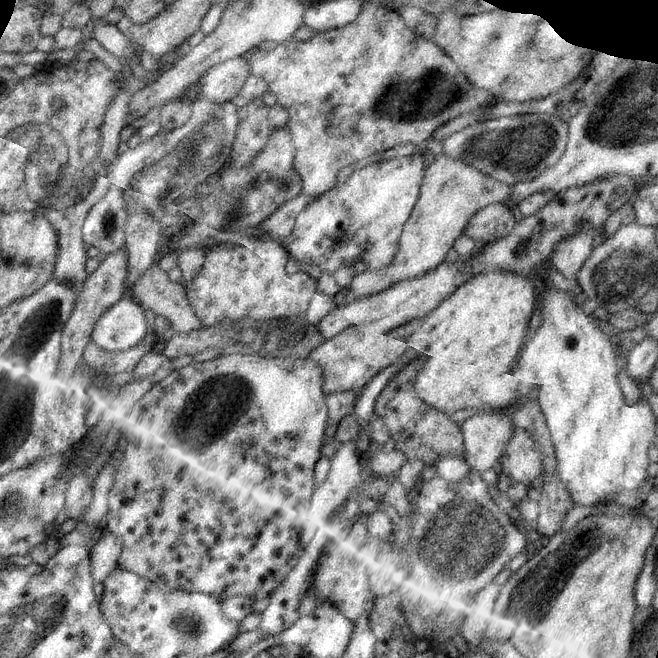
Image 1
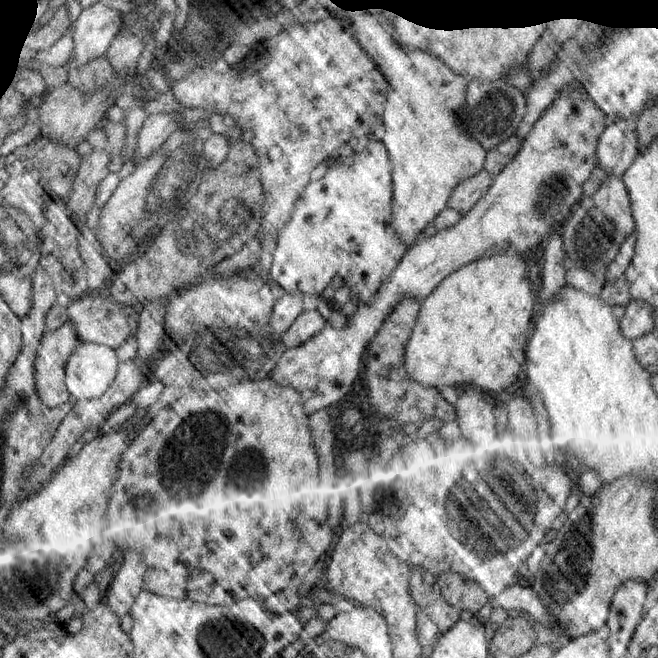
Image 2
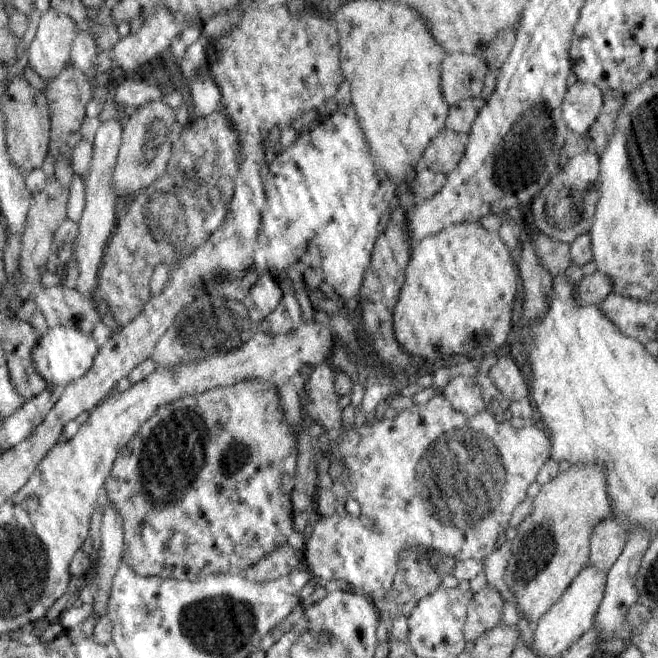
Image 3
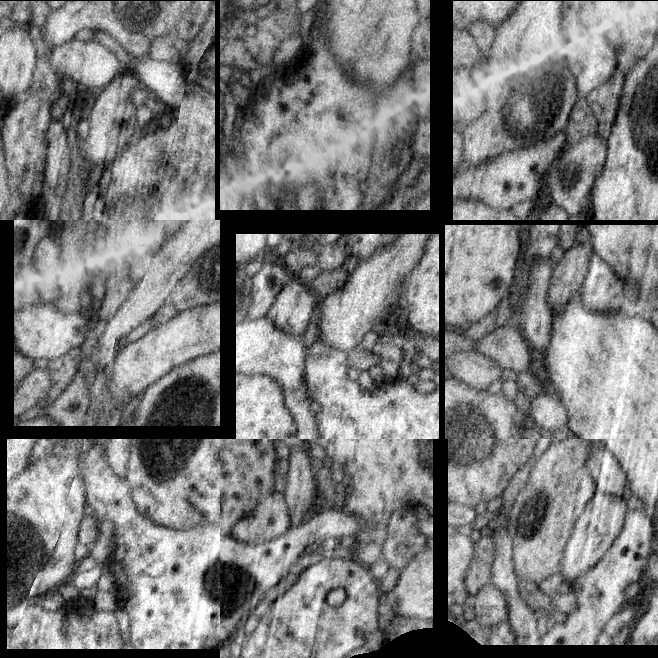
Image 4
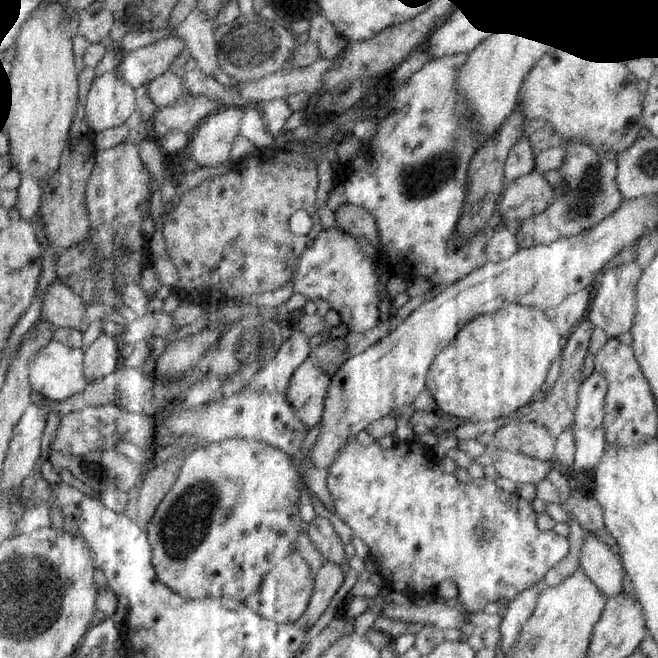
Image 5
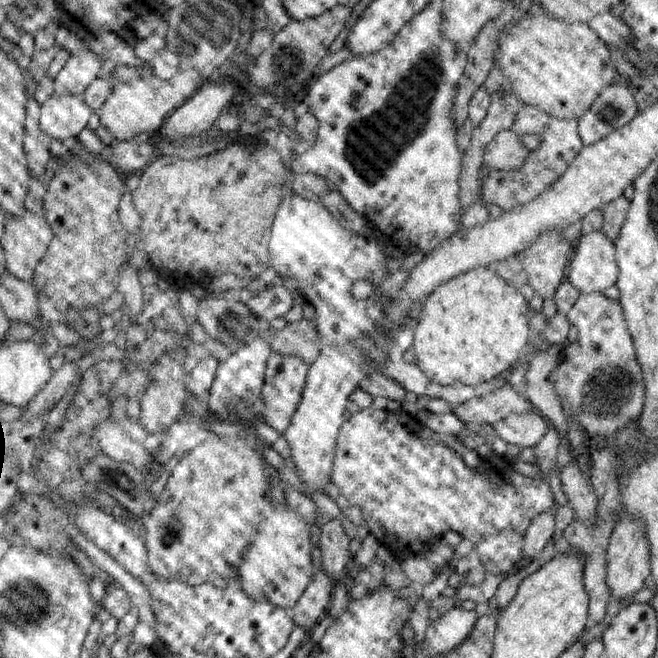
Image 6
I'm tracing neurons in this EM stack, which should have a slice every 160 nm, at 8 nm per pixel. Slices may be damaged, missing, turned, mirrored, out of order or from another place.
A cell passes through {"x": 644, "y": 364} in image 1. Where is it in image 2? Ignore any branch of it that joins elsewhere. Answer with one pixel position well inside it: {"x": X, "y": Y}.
{"x": 639, "y": 321}

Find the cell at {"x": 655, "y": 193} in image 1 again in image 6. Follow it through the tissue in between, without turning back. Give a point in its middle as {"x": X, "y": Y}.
{"x": 616, "y": 107}

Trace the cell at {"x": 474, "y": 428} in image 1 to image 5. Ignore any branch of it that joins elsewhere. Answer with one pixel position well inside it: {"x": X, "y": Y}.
{"x": 521, "y": 469}

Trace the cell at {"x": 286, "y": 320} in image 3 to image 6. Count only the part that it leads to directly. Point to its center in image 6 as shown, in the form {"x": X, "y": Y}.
{"x": 285, "y": 381}

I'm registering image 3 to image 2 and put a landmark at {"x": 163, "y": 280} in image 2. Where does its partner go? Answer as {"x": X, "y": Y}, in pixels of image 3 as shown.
{"x": 139, "y": 266}

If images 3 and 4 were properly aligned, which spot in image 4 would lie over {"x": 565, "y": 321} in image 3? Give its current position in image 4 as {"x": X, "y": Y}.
{"x": 566, "y": 283}

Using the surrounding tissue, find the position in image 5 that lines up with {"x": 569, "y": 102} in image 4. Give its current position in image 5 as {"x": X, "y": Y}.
{"x": 617, "y": 205}

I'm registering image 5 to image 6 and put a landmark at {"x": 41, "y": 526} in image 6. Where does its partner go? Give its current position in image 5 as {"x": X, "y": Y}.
{"x": 45, "y": 525}

